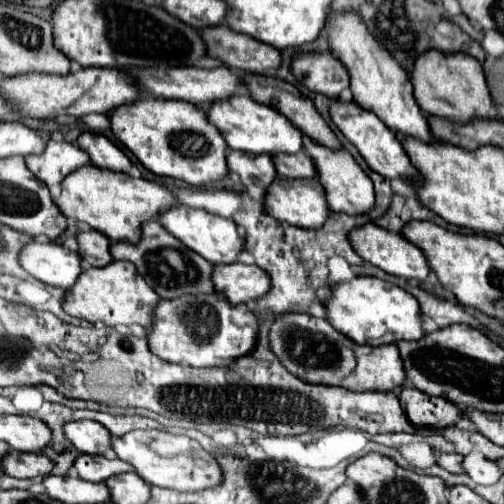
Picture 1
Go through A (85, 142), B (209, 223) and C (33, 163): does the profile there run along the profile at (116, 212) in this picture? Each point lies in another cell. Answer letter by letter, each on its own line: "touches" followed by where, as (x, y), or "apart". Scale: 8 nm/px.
A: touches (108, 169)
B: touches (167, 210)
C: touches (67, 175)

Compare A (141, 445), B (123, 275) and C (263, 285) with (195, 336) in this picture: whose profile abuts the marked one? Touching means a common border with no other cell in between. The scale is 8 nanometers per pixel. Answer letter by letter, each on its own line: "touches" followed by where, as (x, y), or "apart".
A: apart
B: touches (153, 313)
C: touches (229, 300)

